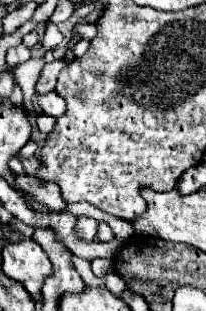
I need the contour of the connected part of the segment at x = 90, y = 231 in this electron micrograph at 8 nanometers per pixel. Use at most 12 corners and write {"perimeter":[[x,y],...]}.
{"perimeter":[[78,217],[76,229],[82,239],[92,241],[98,231],[98,221]]}

